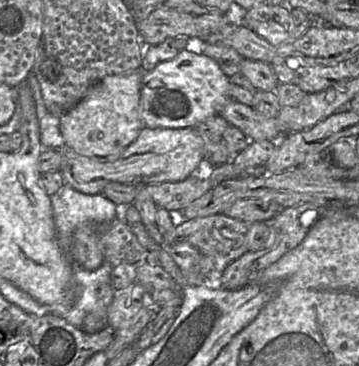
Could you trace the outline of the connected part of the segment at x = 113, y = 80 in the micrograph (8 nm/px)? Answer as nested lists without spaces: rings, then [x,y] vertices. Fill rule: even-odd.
[[[143,71],[109,75],[93,84],[83,98],[60,117],[60,132],[65,146],[77,154],[116,159],[138,137],[143,125],[140,118],[140,93]]]

